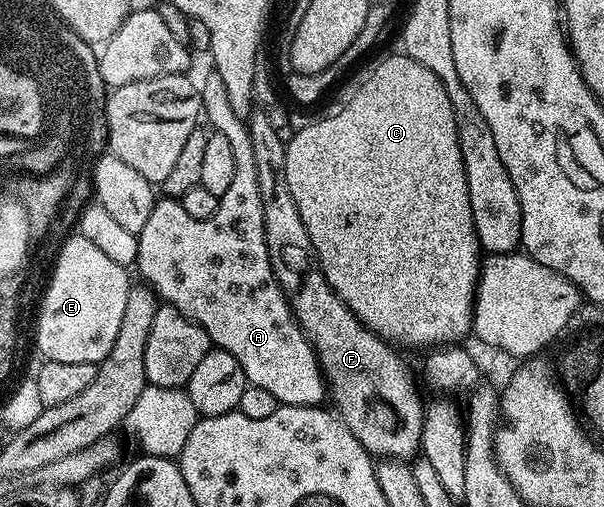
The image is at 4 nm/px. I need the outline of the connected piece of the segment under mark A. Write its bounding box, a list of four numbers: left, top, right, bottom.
[135,71,327,406]

